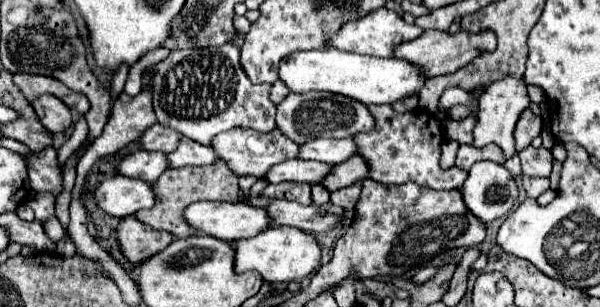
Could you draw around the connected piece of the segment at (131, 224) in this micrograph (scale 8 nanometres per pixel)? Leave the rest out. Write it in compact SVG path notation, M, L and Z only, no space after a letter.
M135 216L121 218L117 226L117 242L123 256L131 264L139 264L141 260L153 256L155 252L169 246L173 236L169 232L153 230L151 226L139 222Z

